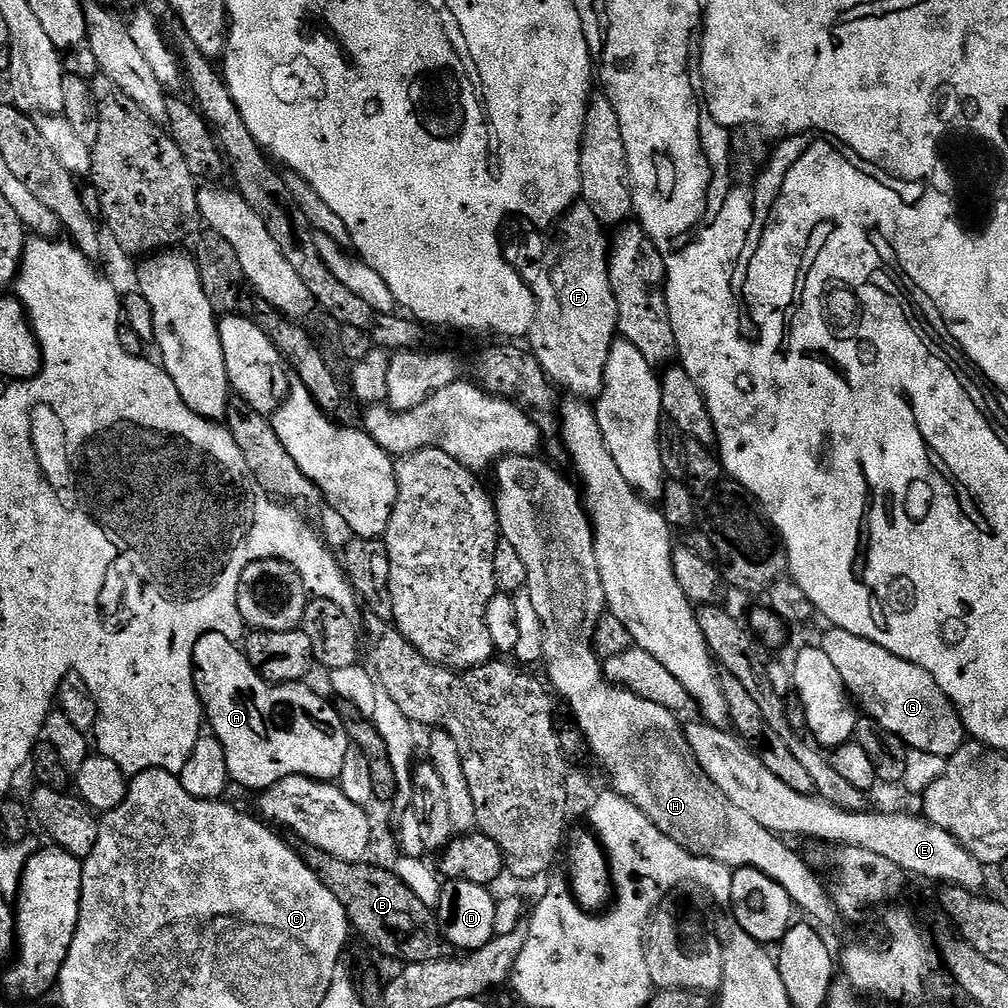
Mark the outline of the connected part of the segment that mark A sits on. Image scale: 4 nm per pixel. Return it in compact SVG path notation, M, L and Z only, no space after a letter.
M206 634L194 646L194 654L192 655L192 680L196 683L196 694L200 699L201 707L204 708L207 727L210 729L211 735L215 736L216 741L224 748L224 758L226 760L226 766L228 767L228 778L233 785L241 784L244 788L263 790L291 776L304 776L307 780L319 782L332 782L339 777L343 759L346 758L346 754L350 749L348 736L344 733L344 724L340 721L339 714L314 689L307 688L309 686L307 683L267 684L252 669L250 662L244 657L243 651L237 645L230 643L226 638L222 638L222 634Z

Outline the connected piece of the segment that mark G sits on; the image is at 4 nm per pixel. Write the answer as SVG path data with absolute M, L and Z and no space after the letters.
M829 627L828 633L821 640L818 640L818 647L830 658L830 663L838 670L842 676L842 682L848 688L848 694L858 705L859 711L865 717L878 726L890 730L909 749L924 752L926 755L936 755L950 757L966 742L964 724L960 720L960 715L956 713L956 707L944 691L936 685L934 678L922 666L914 666L894 654L890 650L882 650L874 642L866 638L858 638L841 628Z

